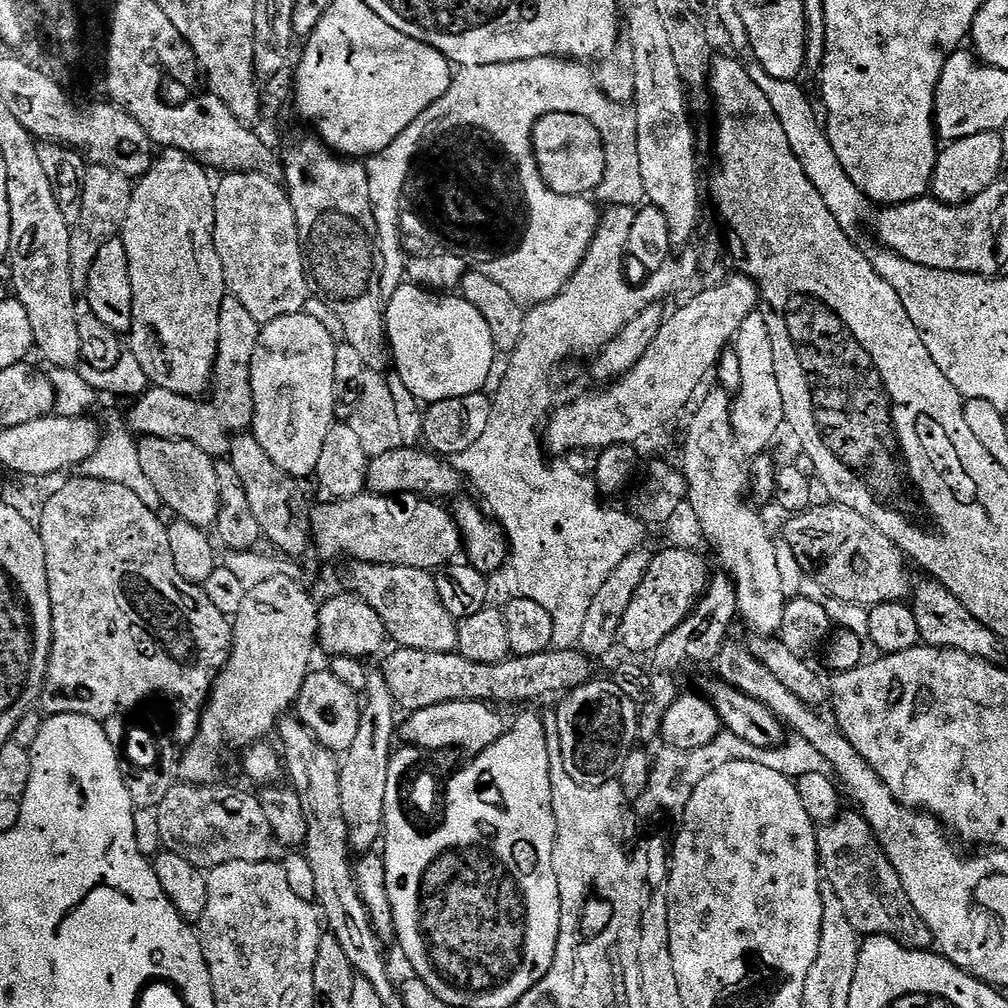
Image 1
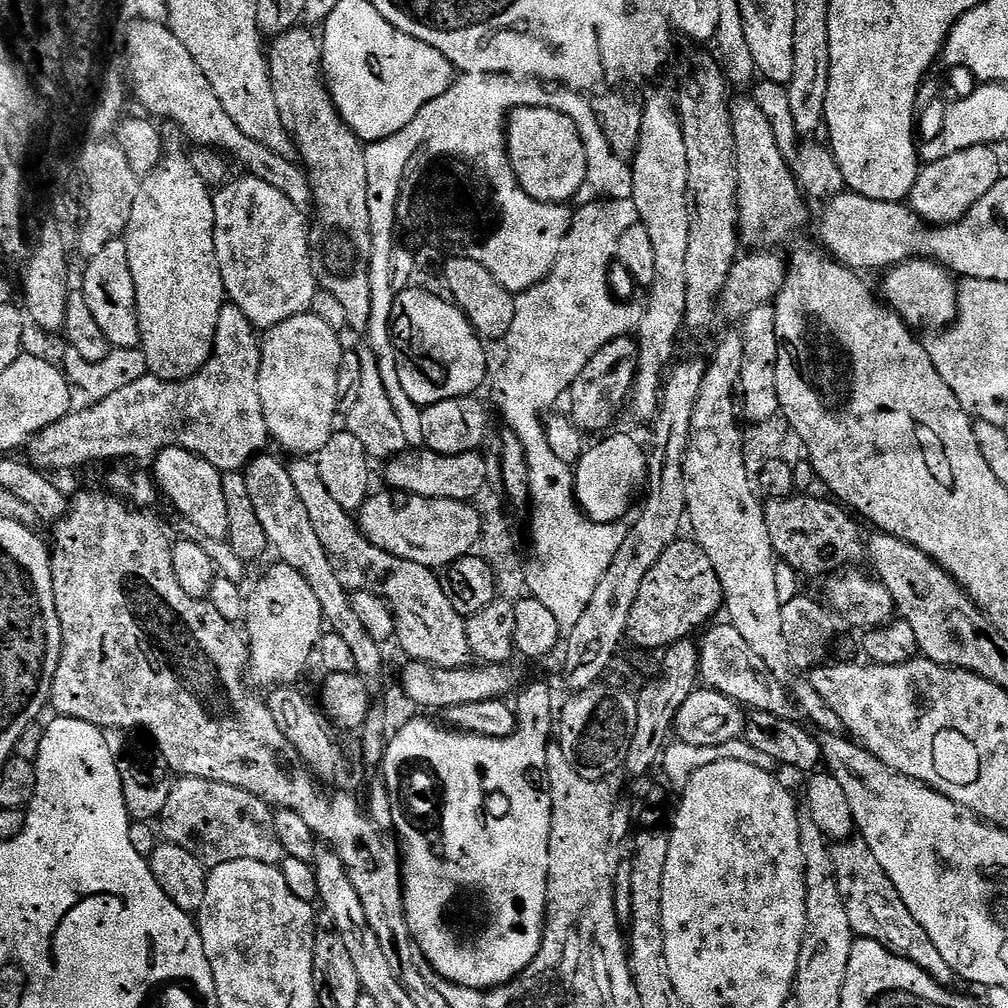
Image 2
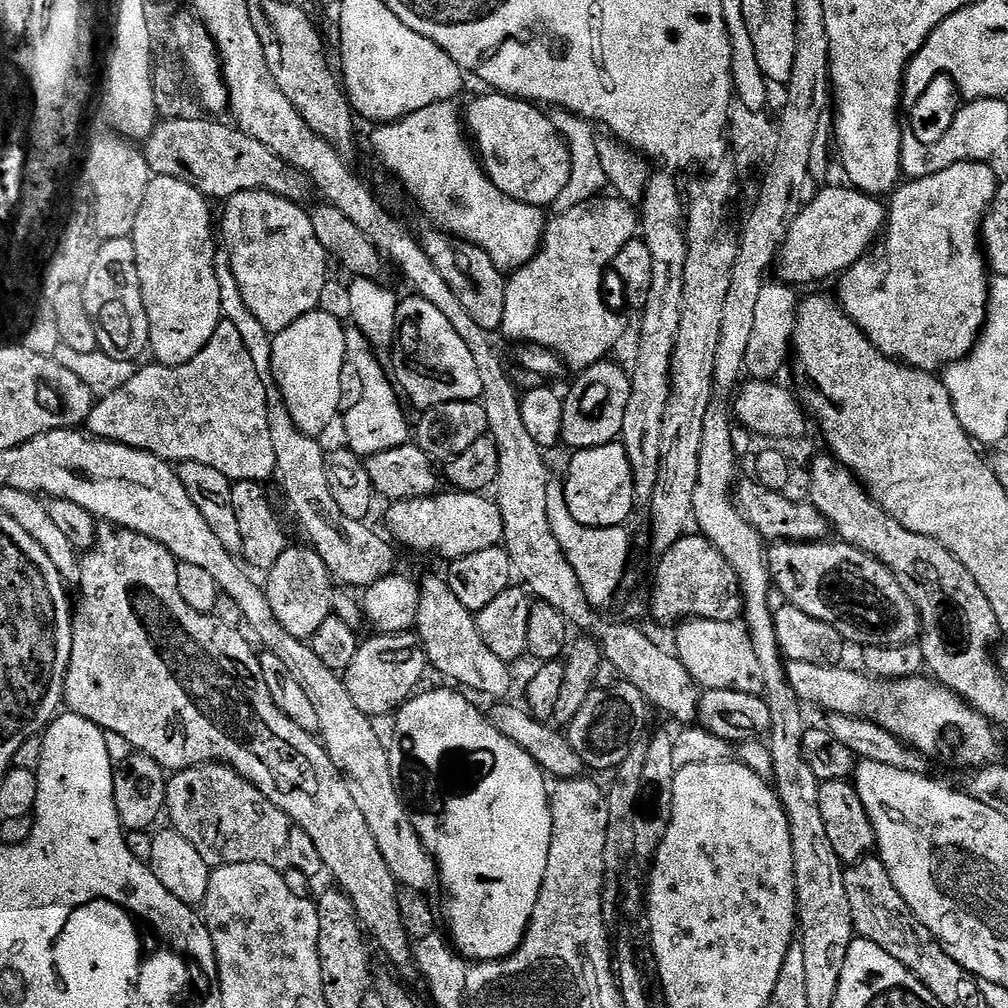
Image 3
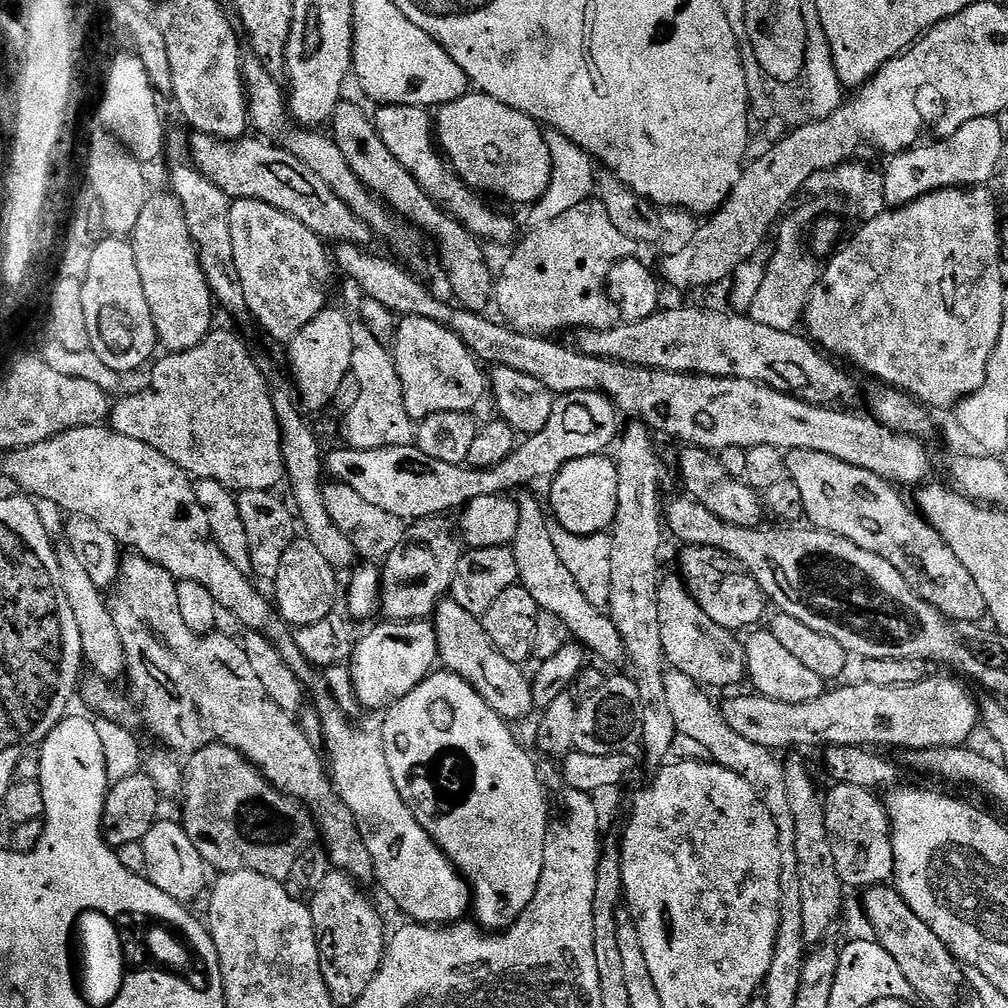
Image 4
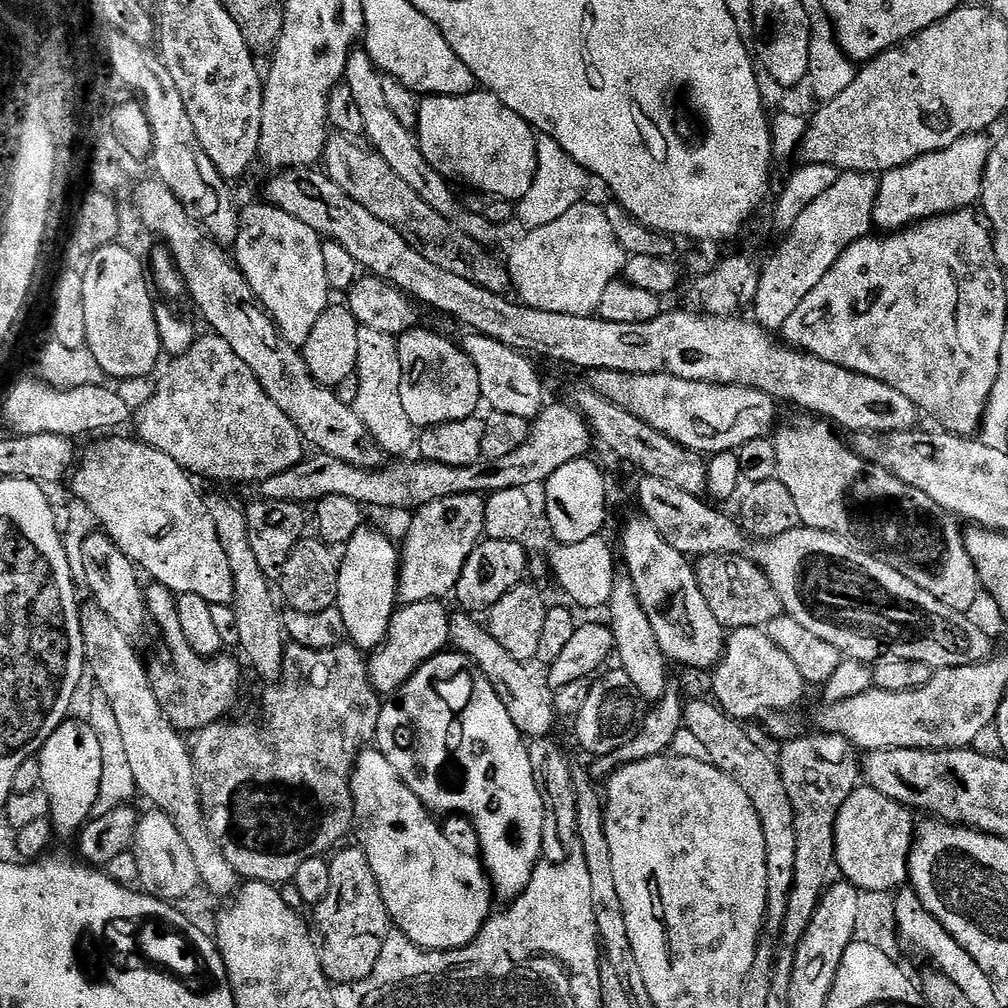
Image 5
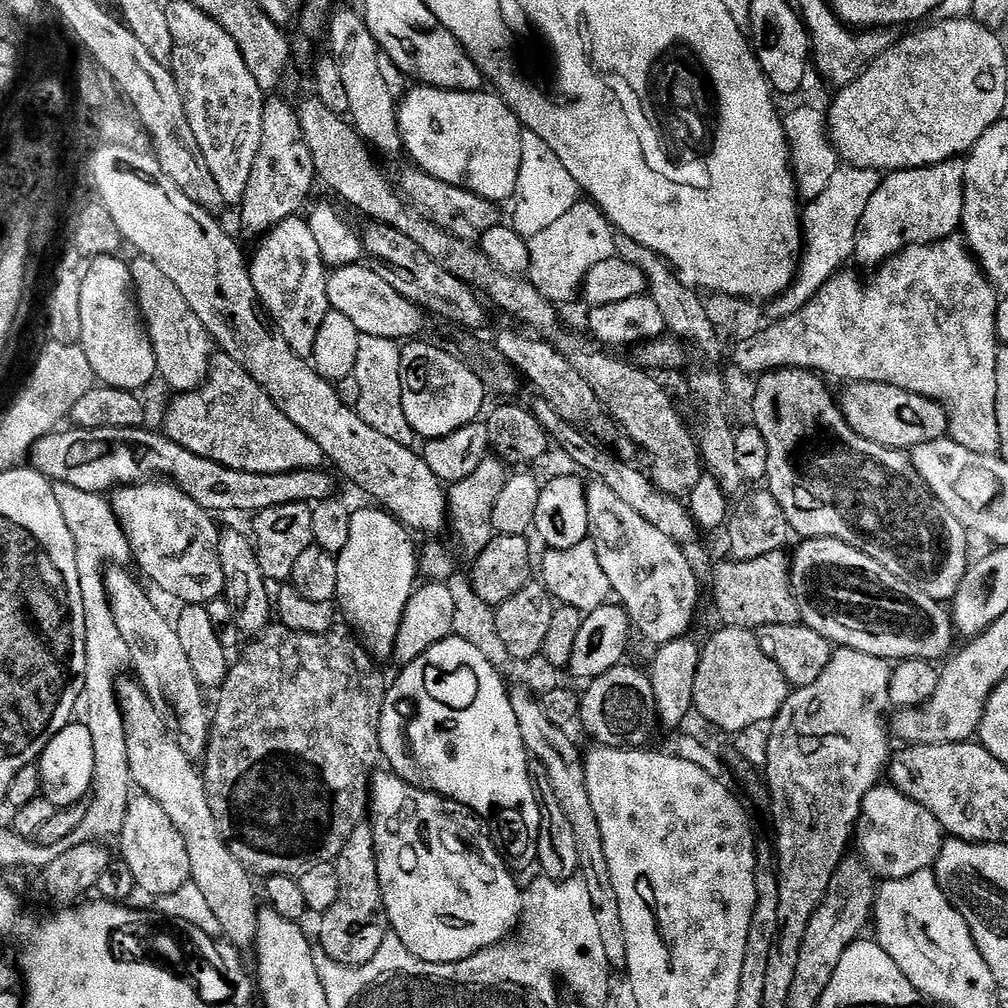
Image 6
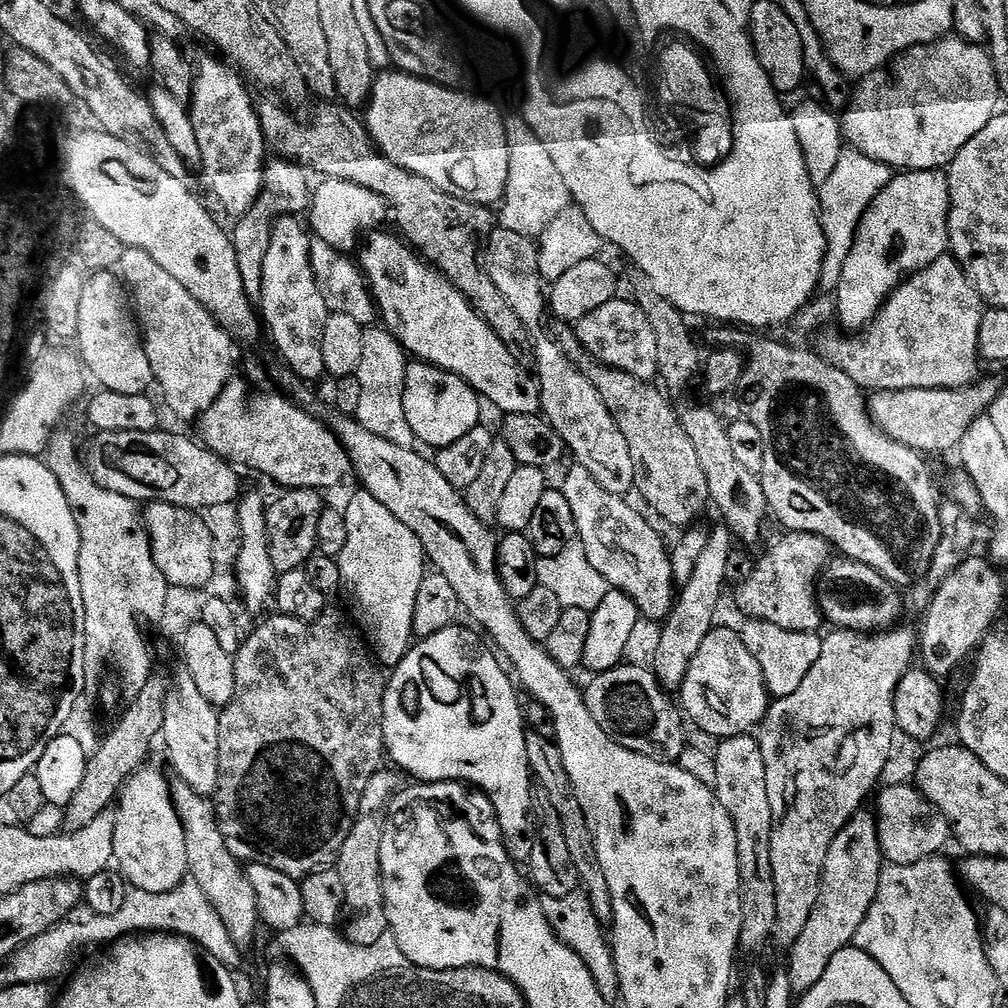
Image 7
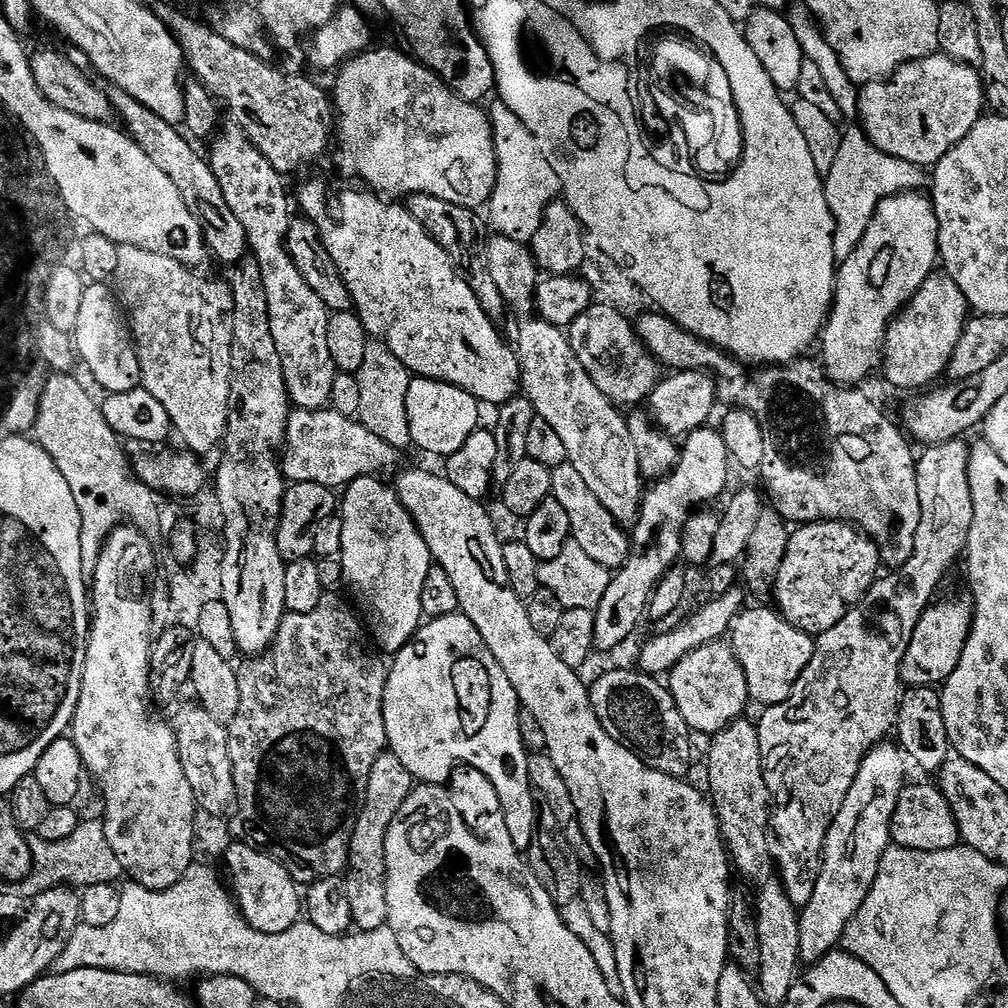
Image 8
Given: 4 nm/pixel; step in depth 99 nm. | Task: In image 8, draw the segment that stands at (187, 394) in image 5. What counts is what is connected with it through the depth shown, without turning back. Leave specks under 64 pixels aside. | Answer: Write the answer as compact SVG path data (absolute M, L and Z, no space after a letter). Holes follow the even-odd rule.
M331 406L318 410L296 408L288 417L288 432L284 435L282 449L282 467L285 481L297 484L298 482L318 482L318 486L326 486L333 490L343 490L350 482L363 476L376 476L388 472L400 460L401 453L390 442L382 442L378 434L366 430L359 419L338 414Z

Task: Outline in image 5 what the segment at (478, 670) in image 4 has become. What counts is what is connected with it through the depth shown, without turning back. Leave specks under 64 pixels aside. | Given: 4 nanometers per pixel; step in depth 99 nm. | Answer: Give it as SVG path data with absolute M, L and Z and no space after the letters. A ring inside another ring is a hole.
M457 611L450 622L450 644L453 649L469 656L486 674L486 678L494 686L494 694L502 698L502 706L506 706L506 714L510 714L510 722L518 726L521 736L525 738L548 738L553 735L552 727L558 722L558 715L553 704L553 693L531 672L529 665L523 660L513 658L490 634L483 623L480 624L475 615L467 611Z

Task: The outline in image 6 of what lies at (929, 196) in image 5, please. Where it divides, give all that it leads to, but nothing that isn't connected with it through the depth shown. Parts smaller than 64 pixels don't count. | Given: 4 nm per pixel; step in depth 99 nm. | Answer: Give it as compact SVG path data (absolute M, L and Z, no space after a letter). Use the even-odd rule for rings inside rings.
M960 158L925 168L907 168L901 172L887 173L866 205L866 214L862 214L856 235L855 263L865 264L868 270L872 270L915 244L933 244L955 237L962 225L965 179L966 164Z

